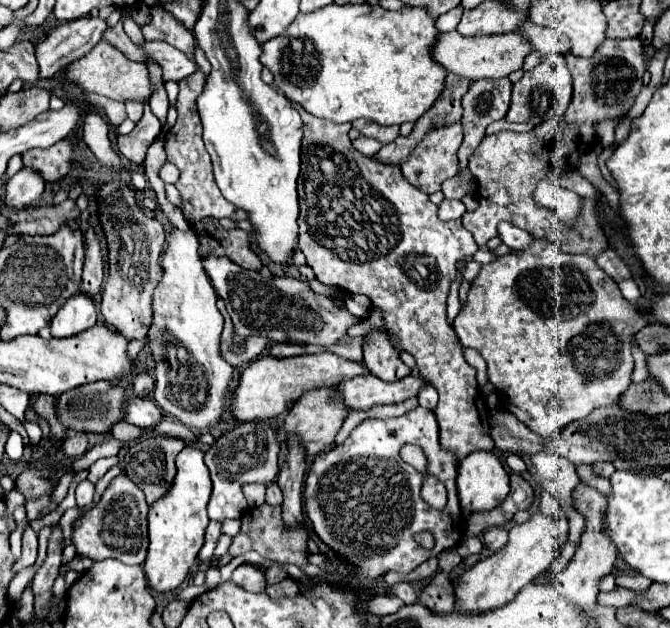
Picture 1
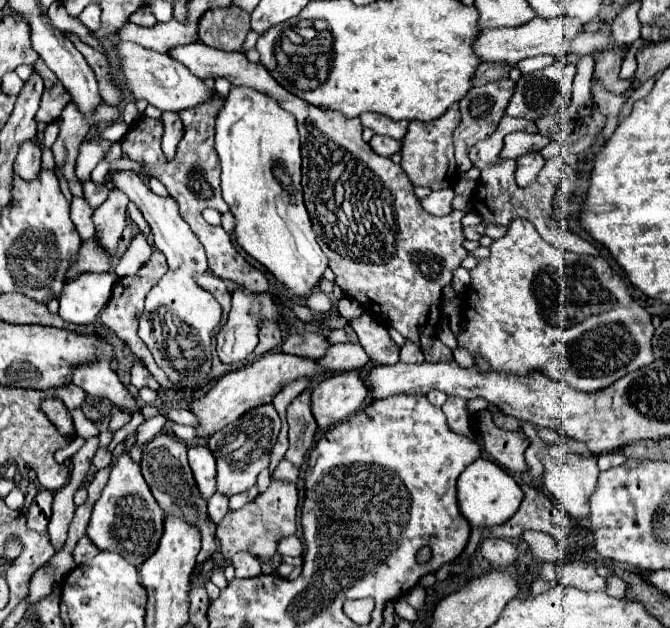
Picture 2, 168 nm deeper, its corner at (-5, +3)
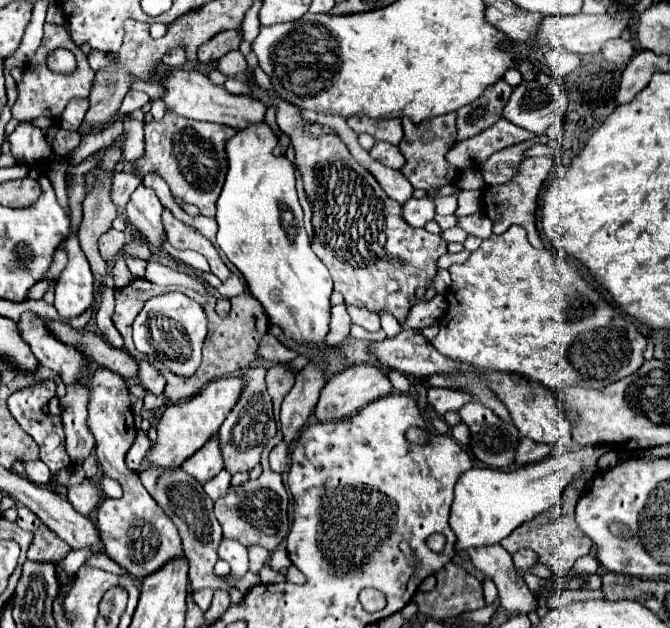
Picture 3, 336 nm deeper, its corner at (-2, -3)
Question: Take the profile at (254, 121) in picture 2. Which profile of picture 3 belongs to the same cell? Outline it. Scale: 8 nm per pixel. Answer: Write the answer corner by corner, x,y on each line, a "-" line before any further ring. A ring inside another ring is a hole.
249,122
227,140
229,170
217,200
217,244
243,272
251,294
265,306
271,324
281,326
295,342
325,346
333,280
327,266
311,250
295,190
295,166
287,154
273,154
279,144
267,122
-
289,226
295,228
293,238
287,234

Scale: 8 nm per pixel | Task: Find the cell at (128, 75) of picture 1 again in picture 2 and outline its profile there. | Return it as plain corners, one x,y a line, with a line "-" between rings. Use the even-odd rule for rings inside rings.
122,42
118,46
118,56
120,56
120,62
124,64
126,82
134,98
136,100
144,98
150,106
156,106
158,110
180,112
180,110
194,108
196,104
204,104
204,100
212,100
212,96
216,96
214,88
208,88
204,80
192,76
192,72
182,62
174,60
168,54
148,50
132,42

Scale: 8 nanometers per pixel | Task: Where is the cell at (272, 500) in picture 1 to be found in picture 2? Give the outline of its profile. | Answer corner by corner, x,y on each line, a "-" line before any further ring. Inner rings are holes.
284,458
284,460
280,460
280,464
278,464
278,468
276,468
274,476
276,476
278,480
296,482
296,480
298,480
298,468
296,468
296,466
292,466
292,464
288,464
288,460

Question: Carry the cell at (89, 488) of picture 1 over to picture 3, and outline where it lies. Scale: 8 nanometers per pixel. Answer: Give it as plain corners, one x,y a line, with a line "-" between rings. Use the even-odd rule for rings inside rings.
85,480
81,486
71,486
67,492
67,500
73,504
77,512
89,516
101,500
101,492
93,480

